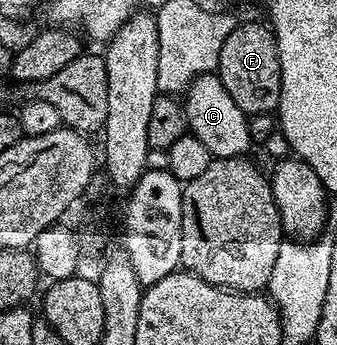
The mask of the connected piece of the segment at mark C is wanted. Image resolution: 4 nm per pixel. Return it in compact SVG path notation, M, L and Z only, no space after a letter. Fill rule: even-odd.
M215 72L194 78L183 94L182 104L184 106L184 118L188 120L187 132L192 133L198 139L202 139L202 143L206 143L206 151L210 151L213 158L243 157L249 152L248 148L253 148L254 142L248 126L249 114L244 113L242 107L238 107L238 103L234 103L234 99L230 99L230 91L226 91L226 87L222 87L220 78Z

